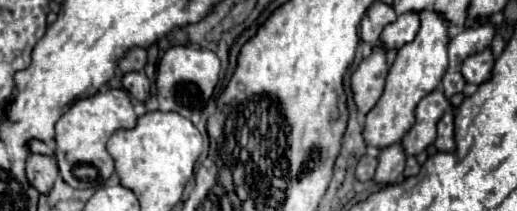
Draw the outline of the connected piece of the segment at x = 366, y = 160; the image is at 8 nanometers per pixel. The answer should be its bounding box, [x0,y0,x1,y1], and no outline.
[356,155,378,181]

